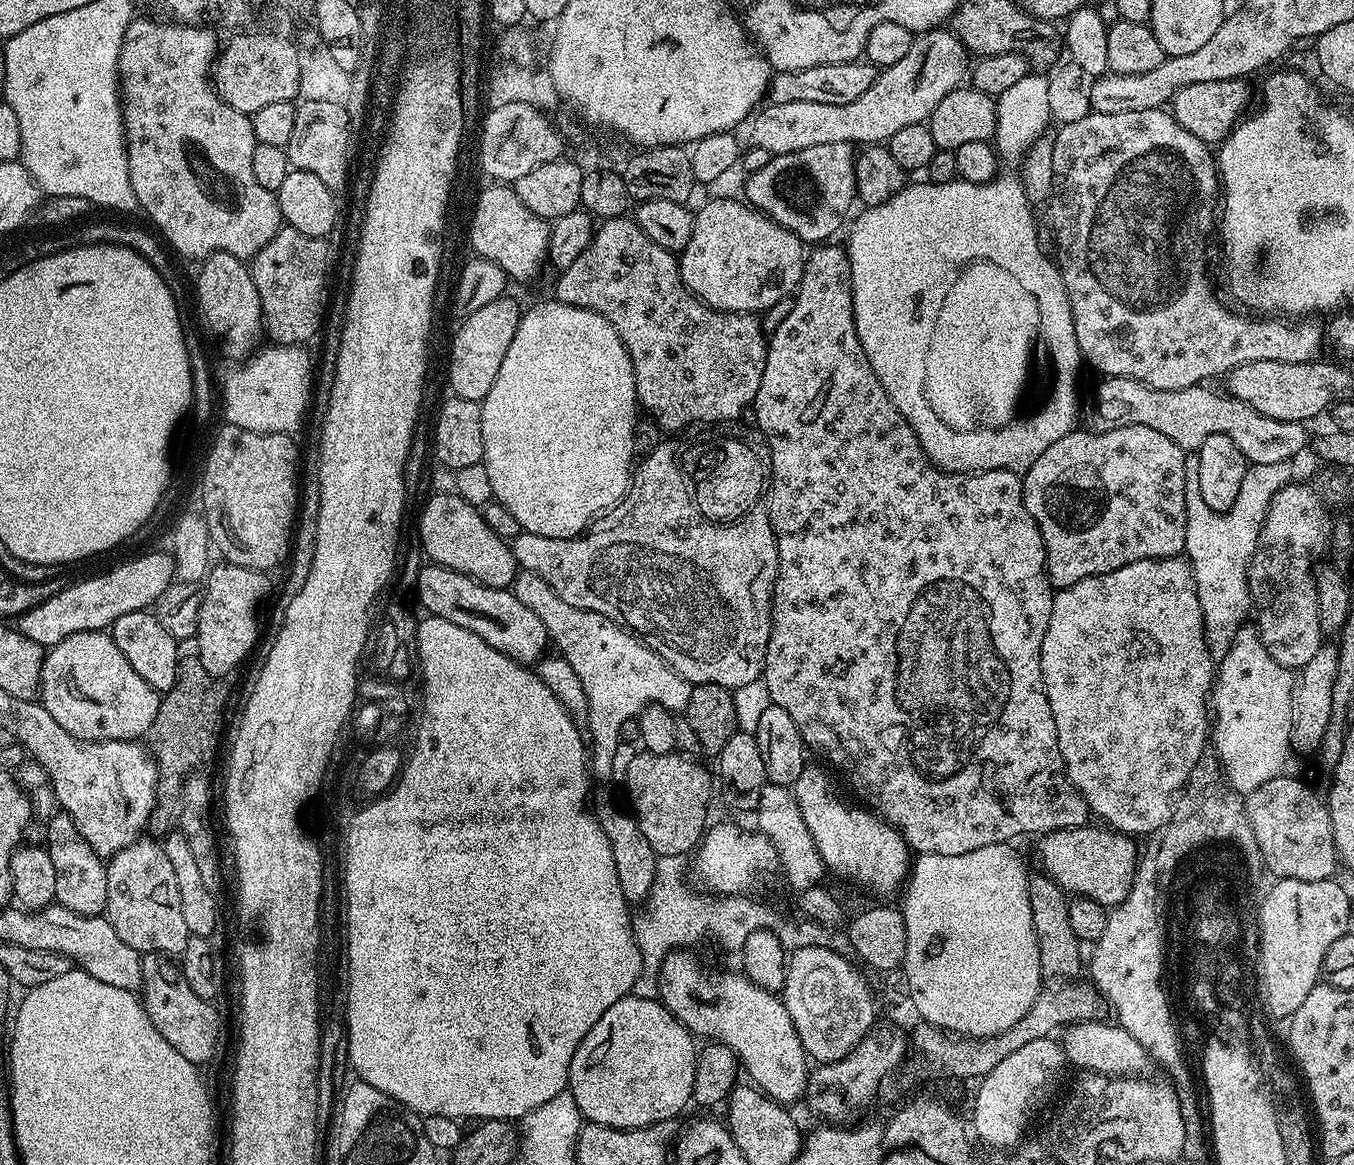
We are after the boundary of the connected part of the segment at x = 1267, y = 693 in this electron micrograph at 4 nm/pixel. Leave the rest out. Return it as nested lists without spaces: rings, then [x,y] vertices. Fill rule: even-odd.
[[[1245,626],[1238,630],[1238,634],[1234,634],[1234,642],[1230,646],[1230,650],[1226,654],[1226,658],[1222,658],[1218,661],[1218,671],[1214,676],[1214,687],[1210,693],[1210,704],[1214,709],[1214,727],[1210,732],[1210,740],[1216,747],[1214,747],[1214,753],[1217,759],[1220,760],[1220,764],[1224,771],[1224,776],[1232,784],[1234,789],[1241,794],[1247,794],[1258,790],[1266,782],[1270,782],[1274,777],[1281,775],[1285,771],[1284,768],[1288,764],[1288,754],[1293,751],[1291,744],[1291,700],[1292,700],[1292,688],[1294,683],[1294,676],[1291,671],[1282,666],[1278,666],[1278,662],[1274,662],[1274,658],[1270,658],[1270,654],[1266,650],[1266,646],[1260,640],[1260,634],[1256,631],[1255,627]]]

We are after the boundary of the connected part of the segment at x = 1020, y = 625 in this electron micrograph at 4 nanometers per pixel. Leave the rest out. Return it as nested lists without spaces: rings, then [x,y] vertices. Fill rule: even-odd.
[[[821,242],[807,253],[804,262],[804,273],[800,279],[800,287],[794,293],[796,305],[785,314],[776,328],[776,333],[771,333],[768,340],[768,353],[766,354],[766,366],[762,370],[762,382],[758,386],[758,394],[754,401],[756,408],[755,427],[764,434],[767,439],[769,454],[772,460],[772,483],[775,491],[772,495],[772,505],[768,507],[772,529],[776,535],[778,546],[778,574],[776,585],[772,591],[772,633],[766,650],[766,662],[764,663],[763,681],[766,690],[770,690],[770,698],[773,704],[782,706],[790,718],[794,718],[794,726],[802,734],[805,745],[812,748],[824,760],[829,760],[842,775],[848,779],[848,784],[861,796],[859,799],[871,811],[875,812],[880,819],[897,828],[908,843],[909,849],[916,854],[970,854],[970,850],[982,850],[982,846],[994,846],[1015,841],[1015,836],[1023,832],[1036,832],[1035,834],[1047,834],[1066,830],[1067,828],[1082,828],[1089,823],[1090,809],[1088,803],[1082,798],[1079,790],[1068,780],[1068,773],[1064,770],[1064,759],[1058,750],[1058,734],[1054,726],[1054,714],[1050,714],[1050,702],[1046,698],[1044,689],[1044,675],[1042,674],[1042,638],[1046,638],[1046,626],[1050,622],[1050,610],[1054,589],[1052,581],[1048,579],[1048,559],[1044,549],[1044,539],[1030,514],[1024,505],[1024,481],[1021,473],[1010,470],[986,470],[985,472],[944,472],[937,464],[928,461],[928,455],[922,450],[910,422],[898,414],[894,402],[882,390],[882,382],[874,374],[870,362],[866,358],[866,350],[862,350],[862,342],[856,333],[856,319],[854,318],[854,306],[852,305],[852,275],[850,274],[850,262],[848,253],[836,242]]]

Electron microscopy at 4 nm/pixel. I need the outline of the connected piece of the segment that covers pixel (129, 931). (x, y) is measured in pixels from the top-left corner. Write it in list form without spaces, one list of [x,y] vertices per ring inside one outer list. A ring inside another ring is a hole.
[[[141,838],[134,844],[128,844],[121,852],[114,854],[107,861],[106,864],[108,873],[106,874],[106,902],[108,907],[106,909],[106,915],[110,926],[114,926],[114,931],[118,933],[118,938],[122,938],[122,942],[126,942],[126,946],[133,948],[135,952],[141,954],[159,954],[169,958],[179,957],[180,953],[186,950],[186,942],[188,941],[189,933],[186,930],[186,922],[182,918],[182,901],[178,898],[178,882],[174,879],[174,869],[170,866],[170,858],[166,858],[163,847],[159,843],[156,844],[152,840],[147,838]]]

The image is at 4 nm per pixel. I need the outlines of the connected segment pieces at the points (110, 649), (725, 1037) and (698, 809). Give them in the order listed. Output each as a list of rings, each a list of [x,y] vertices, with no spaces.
[[[107,631],[102,632],[83,632],[82,634],[70,634],[70,638],[66,638],[62,642],[51,645],[50,651],[44,657],[44,665],[42,666],[42,674],[40,675],[40,690],[38,693],[39,703],[43,704],[46,710],[50,710],[50,714],[54,714],[54,722],[58,722],[58,726],[62,726],[62,730],[66,730],[66,734],[70,734],[75,740],[135,740],[139,741],[140,736],[148,736],[154,726],[154,718],[158,718],[158,706],[160,705],[161,693],[155,692],[150,686],[150,682],[146,682],[146,678],[141,678],[134,671],[134,666],[130,666],[130,662],[126,662],[126,658],[122,654],[122,650],[118,650],[118,646],[114,646],[111,635]]]
[[[676,949],[663,960],[662,966],[656,973],[660,986],[658,998],[661,1004],[670,1010],[679,1023],[695,1037],[726,1045],[736,1056],[743,1071],[745,1068],[750,1076],[749,1081],[776,1103],[788,1106],[799,1097],[801,1099],[807,1091],[810,1062],[794,1028],[792,1018],[781,999],[775,993],[762,989],[742,972],[704,971],[699,960],[690,953],[691,951],[685,949]]]
[[[643,750],[637,752],[624,772],[624,788],[632,803],[630,811],[657,857],[687,857],[703,840],[710,824],[708,799],[712,792],[714,796],[713,773],[711,776],[699,764],[701,761],[691,756],[654,754]]]

